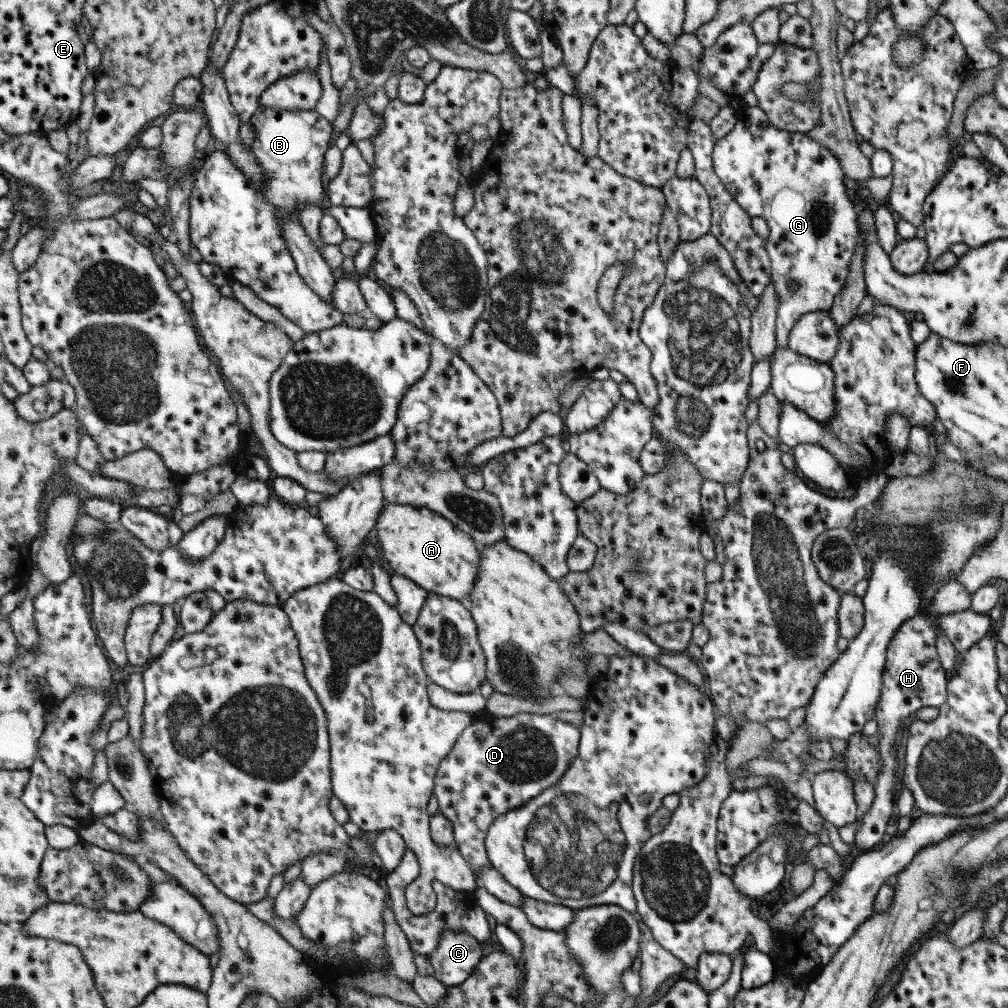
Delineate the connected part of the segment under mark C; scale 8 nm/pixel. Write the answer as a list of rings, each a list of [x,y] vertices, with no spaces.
[[[445,931],[437,950],[427,956],[434,969],[434,976],[447,987],[465,983],[486,954],[479,942],[465,931]]]

